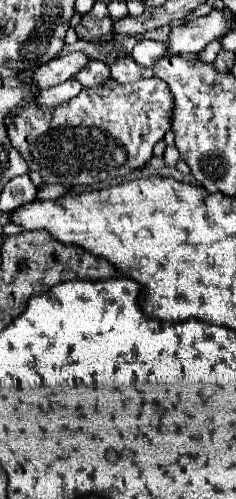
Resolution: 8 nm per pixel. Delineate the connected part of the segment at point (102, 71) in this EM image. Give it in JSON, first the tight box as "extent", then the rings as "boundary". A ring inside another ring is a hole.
{"extent":[75,60,109,88],"boundary":[[[89,60],[89,64],[77,72],[75,80],[79,80],[83,88],[95,88],[103,80],[109,80],[109,66],[103,60]]]}

